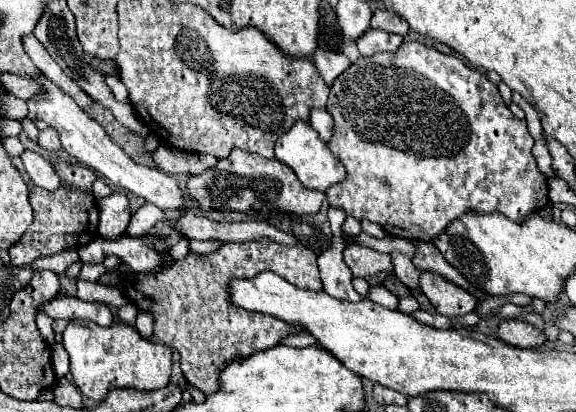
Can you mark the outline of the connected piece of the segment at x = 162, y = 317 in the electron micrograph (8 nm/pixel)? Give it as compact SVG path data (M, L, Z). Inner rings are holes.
M258 238L244 244L228 242L218 252L206 256L190 252L184 260L178 260L154 274L124 276L122 290L132 304L142 310L152 310L156 320L154 336L166 346L172 346L180 352L182 372L188 384L202 390L204 394L214 394L218 390L218 376L224 370L226 360L236 356L248 358L254 352L276 346L284 336L300 332L298 328L292 328L282 320L248 312L230 304L230 278L254 278L262 270L272 270L300 288L322 288L316 256L310 248L302 244L280 246L270 238ZM138 294L144 296L144 300L136 300ZM146 300L150 300L150 304L144 304Z

